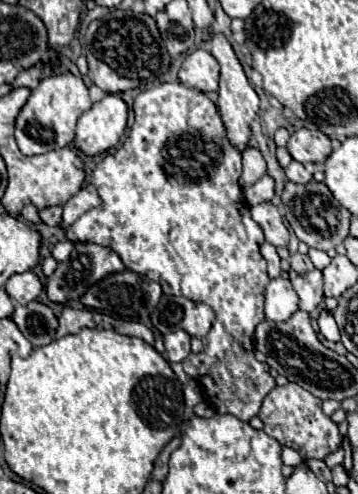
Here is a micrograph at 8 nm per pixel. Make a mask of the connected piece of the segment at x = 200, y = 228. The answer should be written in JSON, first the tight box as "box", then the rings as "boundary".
{"box":[67,81,275,421],"boundary":[[[181,81],[161,83],[139,93],[133,103],[133,113],[135,123],[125,143],[107,153],[91,173],[91,183],[97,187],[103,205],[81,215],[67,229],[67,239],[113,249],[129,271],[157,281],[165,295],[169,295],[171,289],[173,295],[207,303],[215,311],[215,323],[203,337],[203,351],[191,353],[183,361],[183,369],[205,387],[217,413],[229,413],[241,421],[249,421],[259,413],[261,401],[275,387],[275,379],[269,375],[269,367],[253,355],[253,335],[255,327],[263,321],[265,285],[269,277],[267,263],[259,253],[263,231],[253,223],[249,209],[241,201],[241,153],[229,147],[213,101],[205,93],[185,87]]]}

